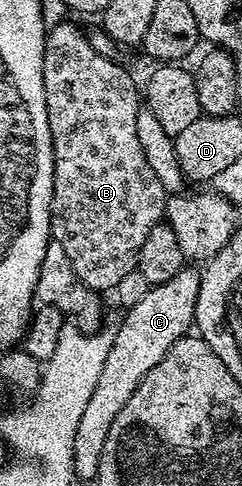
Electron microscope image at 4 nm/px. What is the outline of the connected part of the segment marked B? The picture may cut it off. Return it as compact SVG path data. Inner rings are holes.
M61 22L51 29L47 33L46 39L44 41L44 89L46 90L46 106L48 107L48 121L50 122L50 134L52 135L52 153L56 162L54 164L54 186L52 187L52 201L54 207L54 240L55 243L58 243L62 246L62 250L66 250L66 254L70 262L72 263L72 268L76 271L76 277L79 280L79 283L85 288L91 288L93 292L97 294L104 294L104 291L107 288L112 288L112 290L119 289L122 278L126 278L126 274L137 271L138 261L140 259L140 251L142 246L146 242L146 238L150 234L150 230L154 230L154 226L158 223L161 223L166 216L166 193L162 182L158 178L158 174L154 174L154 170L150 166L150 162L146 158L144 153L144 147L142 142L138 142L138 114L142 107L142 96L136 93L136 84L132 81L132 76L127 72L126 69L120 65L120 62L117 62L115 59L108 59L103 57L102 54L98 54L97 50L94 50L94 47L88 41L85 29L82 27L79 28L76 24L68 24L69 22Z

